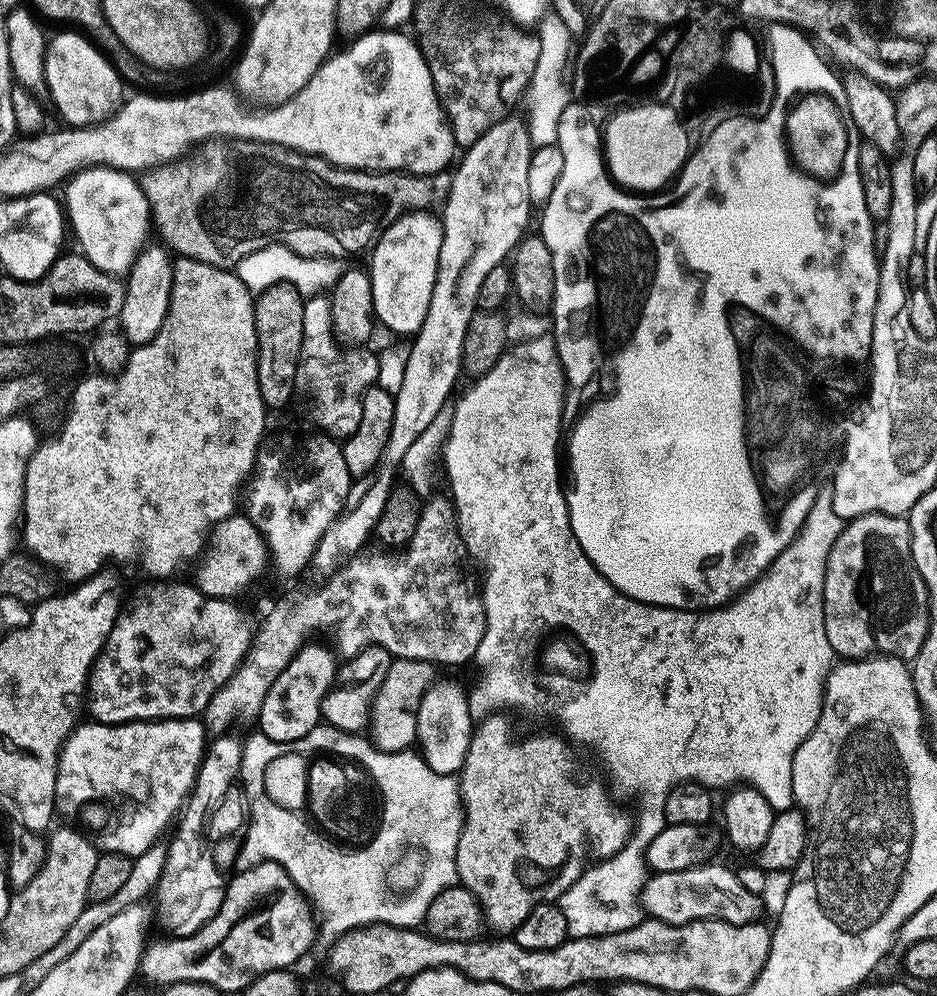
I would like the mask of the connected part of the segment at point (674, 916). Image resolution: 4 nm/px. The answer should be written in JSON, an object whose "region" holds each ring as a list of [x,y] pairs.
{"region":[[[705,862],[682,871],[653,873],[641,887],[643,911],[655,920],[672,925],[682,925],[694,920],[757,923],[764,912],[762,896],[746,890],[732,868],[723,868],[716,863]]]}

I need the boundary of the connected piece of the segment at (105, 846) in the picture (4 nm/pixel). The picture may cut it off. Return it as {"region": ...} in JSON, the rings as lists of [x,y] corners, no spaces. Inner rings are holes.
{"region":[[[173,718],[170,720],[129,720],[127,724],[101,724],[99,722],[77,723],[76,727],[68,733],[68,739],[60,747],[60,761],[56,767],[56,803],[61,813],[68,812],[72,820],[80,819],[79,831],[87,834],[92,843],[100,852],[117,852],[123,856],[133,858],[150,850],[152,844],[161,839],[164,827],[171,825],[177,819],[178,813],[183,809],[192,785],[196,782],[196,771],[204,761],[206,751],[206,729],[196,718]]]}

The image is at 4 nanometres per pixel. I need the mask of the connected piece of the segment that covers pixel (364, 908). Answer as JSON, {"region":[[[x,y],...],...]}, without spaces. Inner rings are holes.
{"region":[[[316,724],[314,730],[305,734],[302,744],[308,750],[335,746],[337,750],[348,750],[352,756],[360,756],[360,760],[368,760],[372,768],[380,768],[379,784],[383,785],[388,815],[388,819],[382,822],[384,832],[379,831],[378,838],[374,838],[366,850],[349,853],[339,851],[329,843],[320,843],[317,848],[308,844],[308,852],[304,852],[304,856],[300,856],[296,864],[284,867],[292,868],[292,881],[314,903],[321,916],[318,924],[319,943],[331,945],[343,932],[363,928],[366,924],[389,924],[395,928],[419,929],[424,923],[426,910],[430,910],[430,902],[434,902],[439,892],[453,887],[458,880],[456,851],[460,831],[464,828],[464,809],[457,777],[435,773],[419,751],[412,750],[408,756],[399,756],[397,752],[382,752],[367,735],[349,735],[333,724]]]}

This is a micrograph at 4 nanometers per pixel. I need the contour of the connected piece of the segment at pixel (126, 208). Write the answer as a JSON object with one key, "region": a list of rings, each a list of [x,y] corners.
{"region":[[[96,165],[75,173],[64,190],[66,218],[76,234],[81,253],[98,270],[115,276],[125,275],[146,246],[152,228],[149,200],[139,181],[129,172]]]}

